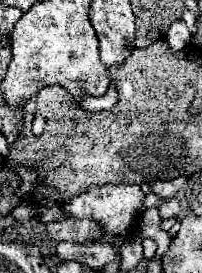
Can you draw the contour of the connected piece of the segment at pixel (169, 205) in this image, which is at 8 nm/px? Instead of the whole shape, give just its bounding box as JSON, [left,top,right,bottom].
[159,198,181,218]

